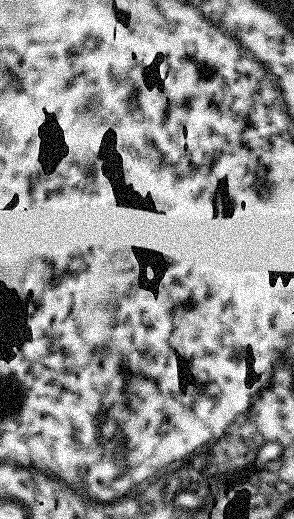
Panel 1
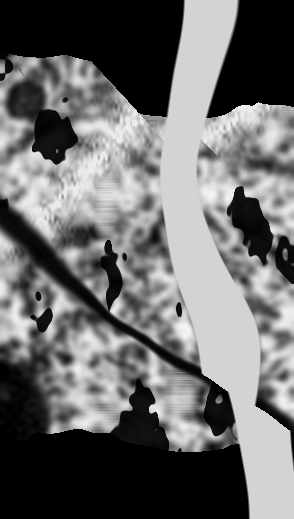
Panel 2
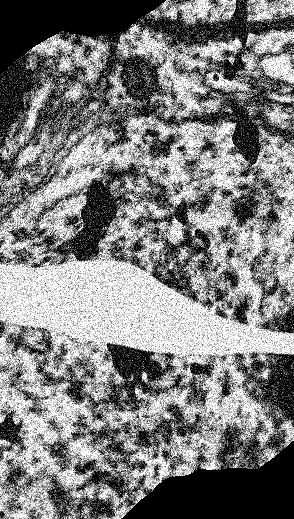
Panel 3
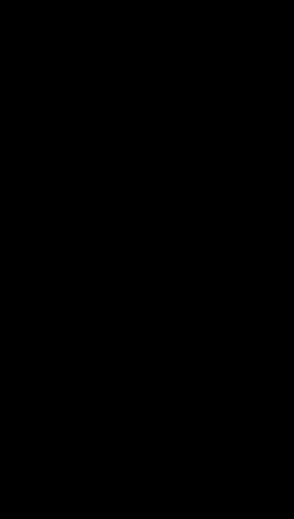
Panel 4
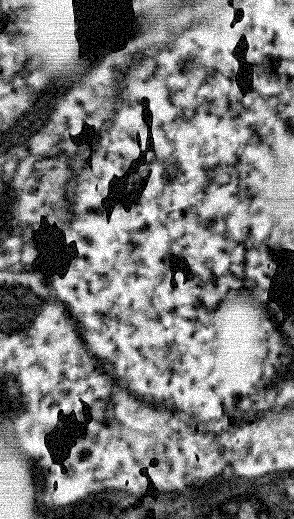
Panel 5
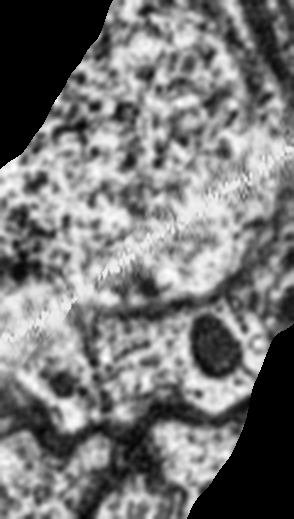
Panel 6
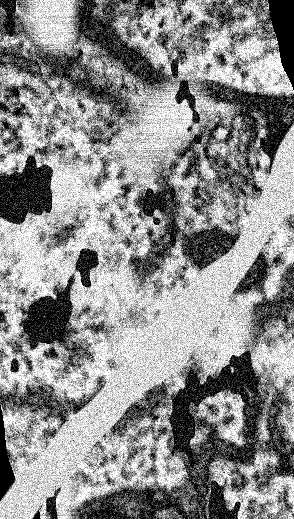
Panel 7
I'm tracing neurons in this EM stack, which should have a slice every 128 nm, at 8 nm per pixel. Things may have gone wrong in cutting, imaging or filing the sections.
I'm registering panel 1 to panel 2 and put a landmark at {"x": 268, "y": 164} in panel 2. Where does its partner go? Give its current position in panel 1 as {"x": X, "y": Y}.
{"x": 281, "y": 129}

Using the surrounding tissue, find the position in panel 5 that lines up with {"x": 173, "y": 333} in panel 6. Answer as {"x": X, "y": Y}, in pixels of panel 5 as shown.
{"x": 64, "y": 326}

